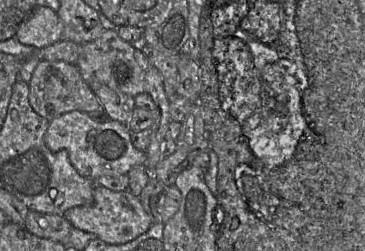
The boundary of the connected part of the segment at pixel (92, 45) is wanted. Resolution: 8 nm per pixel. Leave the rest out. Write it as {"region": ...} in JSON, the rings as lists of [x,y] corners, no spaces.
{"region":[[[107,29],[97,39],[82,45],[76,62],[87,84],[103,84],[132,97],[140,93],[149,94],[155,103],[155,122],[151,127],[150,144],[146,151],[146,167],[151,172],[162,159],[161,145],[171,121],[169,114],[170,99],[167,97],[160,73],[153,67],[142,51],[124,41],[116,29]]]}

